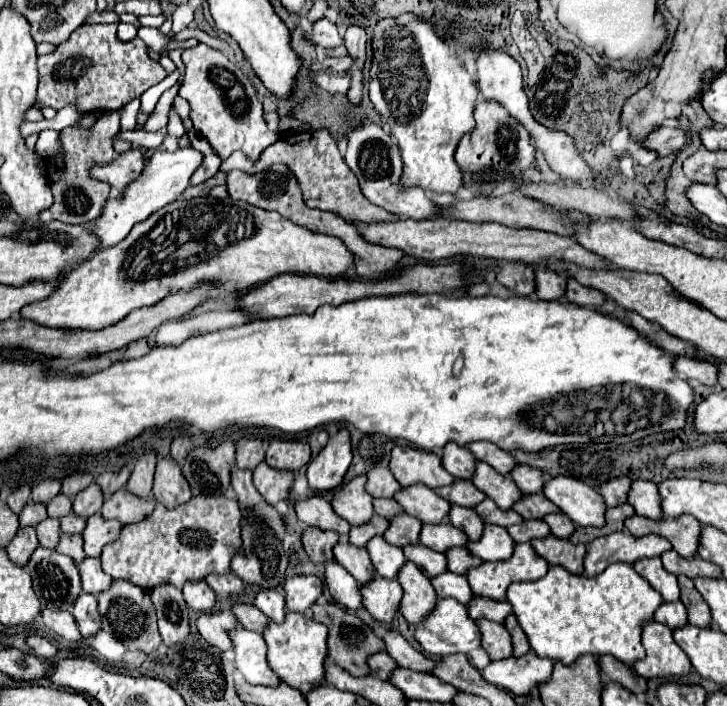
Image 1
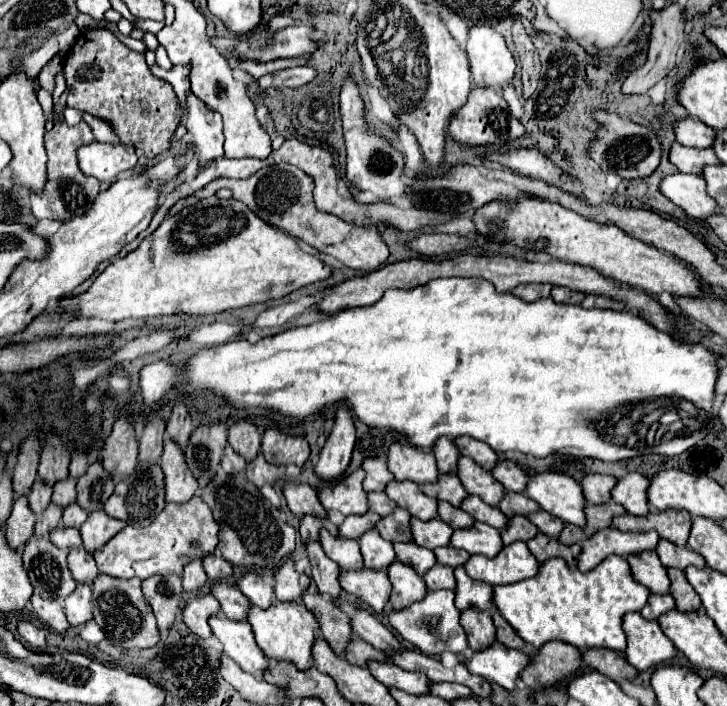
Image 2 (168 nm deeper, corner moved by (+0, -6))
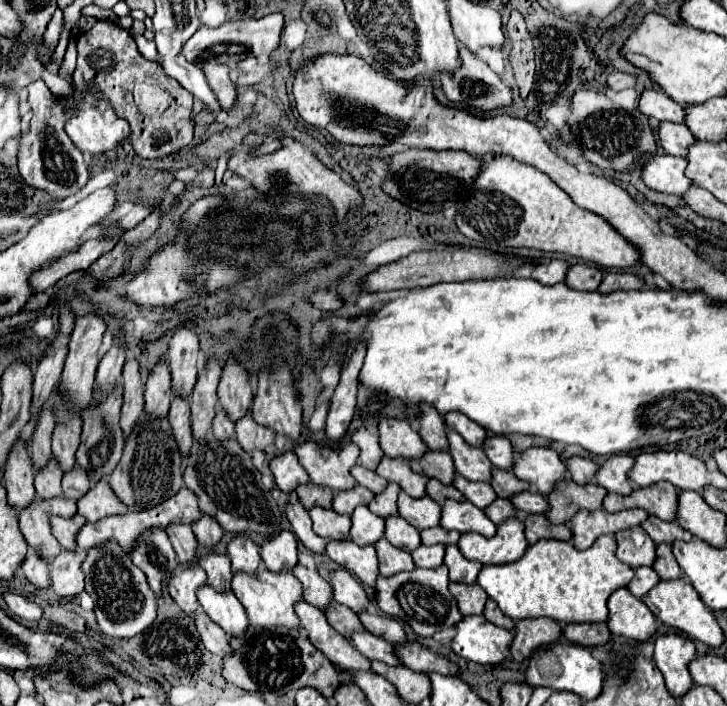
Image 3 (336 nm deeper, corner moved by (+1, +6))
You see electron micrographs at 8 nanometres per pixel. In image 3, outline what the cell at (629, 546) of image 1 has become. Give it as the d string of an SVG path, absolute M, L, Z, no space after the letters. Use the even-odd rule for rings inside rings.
M631 508L621 510L615 514L607 514L605 510L595 512L577 512L571 518L571 530L573 530L573 544L577 550L587 550L599 536L603 534L615 534L621 528L633 528L647 520L647 512L643 508Z

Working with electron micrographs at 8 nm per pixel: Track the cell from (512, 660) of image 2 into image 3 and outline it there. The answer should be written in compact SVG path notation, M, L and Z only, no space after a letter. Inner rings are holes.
M463 616L463 620L455 626L455 638L451 640L451 648L455 654L477 662L477 664L499 664L505 660L503 652L509 648L513 634L503 630L487 618L479 616Z

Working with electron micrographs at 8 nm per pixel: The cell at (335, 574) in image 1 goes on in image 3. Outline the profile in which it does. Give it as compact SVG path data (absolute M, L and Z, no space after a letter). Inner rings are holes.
M299 500L287 502L287 506L285 506L285 516L287 516L287 520L291 522L295 536L297 536L309 550L313 550L313 552L317 552L317 554L323 554L323 552L325 552L327 540L323 540L321 536L317 536L317 534L313 532L313 528L311 528L311 518L309 518L307 510L303 508L303 504L299 504Z

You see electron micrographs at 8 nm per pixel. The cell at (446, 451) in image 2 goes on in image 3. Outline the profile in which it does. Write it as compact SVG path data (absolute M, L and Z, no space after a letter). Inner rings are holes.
M423 404L423 412L419 412L417 420L419 420L419 434L427 444L427 448L445 450L449 446L445 436L445 420L443 416L439 416L439 412L435 412L435 408L427 408Z

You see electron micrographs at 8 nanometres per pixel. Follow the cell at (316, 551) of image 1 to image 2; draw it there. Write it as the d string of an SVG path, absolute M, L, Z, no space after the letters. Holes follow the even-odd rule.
M304 516L304 518L300 520L300 528L298 528L302 542L304 542L304 544L308 544L308 542L318 542L322 528L328 530L332 536L338 534L338 528L336 528L328 518L326 518L326 520L318 520L318 518L314 518L314 516Z

